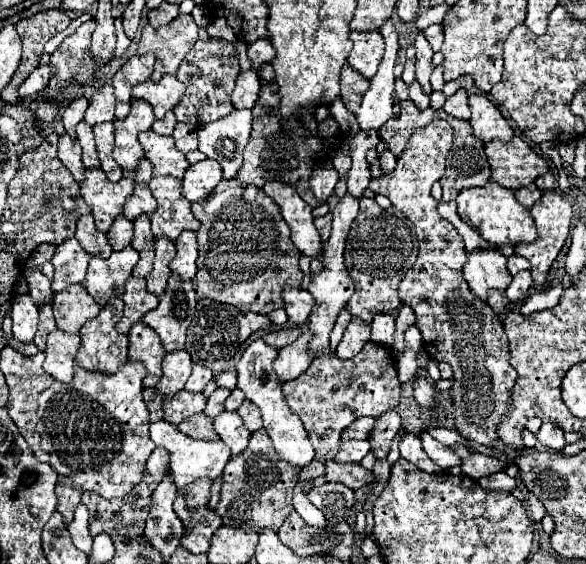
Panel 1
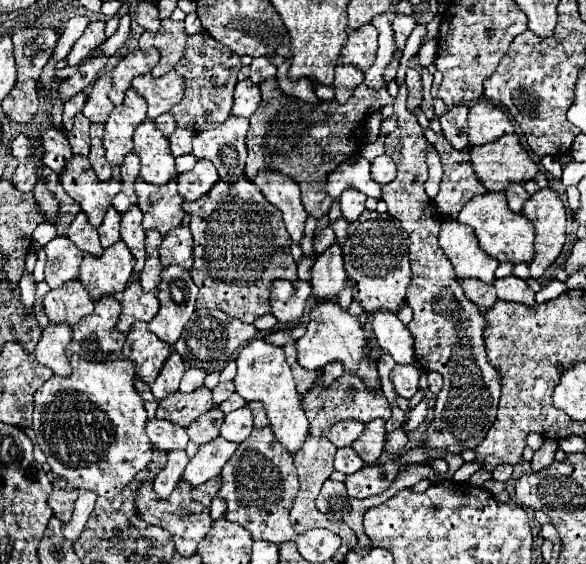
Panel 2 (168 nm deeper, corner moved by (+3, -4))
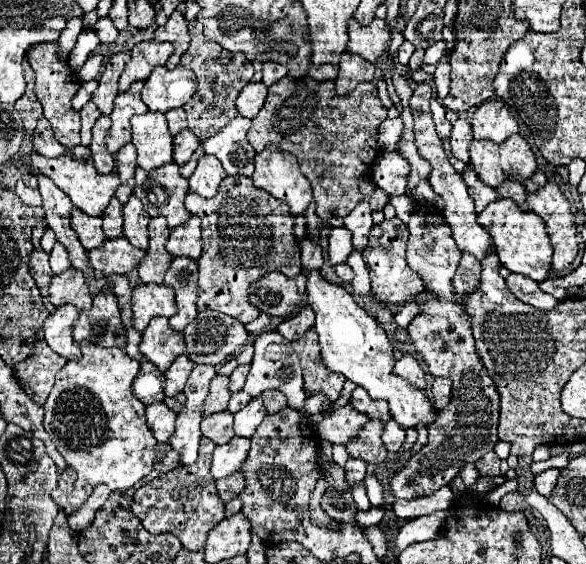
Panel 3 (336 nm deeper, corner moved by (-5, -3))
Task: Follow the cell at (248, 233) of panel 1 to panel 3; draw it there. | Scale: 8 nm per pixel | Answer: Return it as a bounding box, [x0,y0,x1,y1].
[186,175,302,323]

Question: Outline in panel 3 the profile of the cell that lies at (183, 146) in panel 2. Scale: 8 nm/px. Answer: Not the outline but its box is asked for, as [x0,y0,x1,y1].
[174,129,200,165]

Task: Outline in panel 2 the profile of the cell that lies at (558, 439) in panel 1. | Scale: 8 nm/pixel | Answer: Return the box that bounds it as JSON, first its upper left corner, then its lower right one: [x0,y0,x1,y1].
[532,440,558,472]

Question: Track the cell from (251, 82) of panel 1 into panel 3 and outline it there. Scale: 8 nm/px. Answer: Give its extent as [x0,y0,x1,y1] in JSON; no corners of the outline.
[236,81,268,119]

